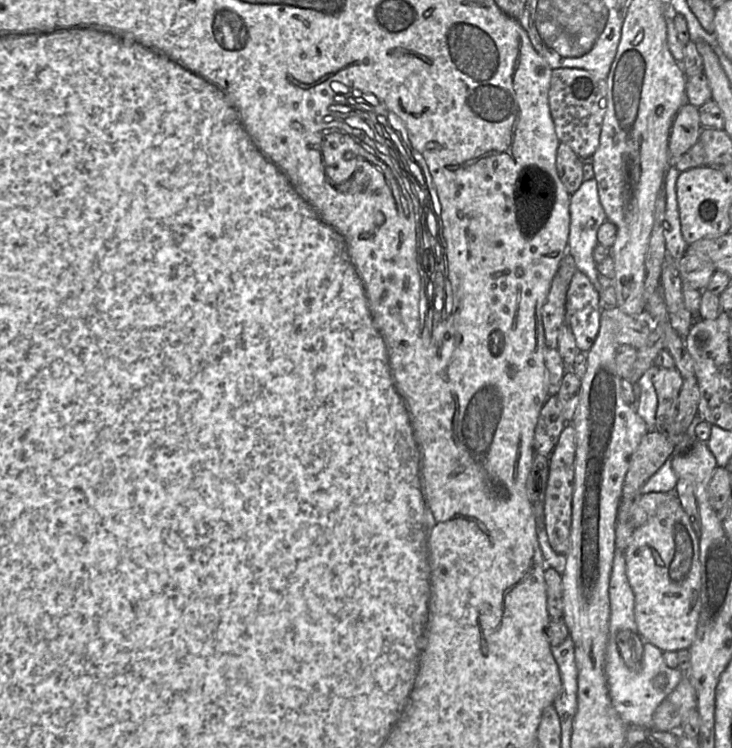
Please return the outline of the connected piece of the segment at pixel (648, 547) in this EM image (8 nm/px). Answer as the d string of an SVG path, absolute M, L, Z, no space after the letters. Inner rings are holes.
M673 493L645 524L636 528L624 553L626 574L635 596L635 621L638 634L662 652L689 649L693 644L701 611L701 563L699 534Z

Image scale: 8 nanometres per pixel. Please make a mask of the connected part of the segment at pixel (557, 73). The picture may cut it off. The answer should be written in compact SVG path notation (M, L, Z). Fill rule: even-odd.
M557 68L551 72L549 107L556 135L582 160L591 160L597 150L607 107L607 82L584 69Z

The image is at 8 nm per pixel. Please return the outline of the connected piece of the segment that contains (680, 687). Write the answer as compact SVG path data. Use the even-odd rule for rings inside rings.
M684 675L674 690L656 708L650 729L670 732L680 727L689 711L696 708L696 691L688 676Z

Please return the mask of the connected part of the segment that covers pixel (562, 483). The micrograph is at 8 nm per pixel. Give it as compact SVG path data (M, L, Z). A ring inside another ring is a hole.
M566 423L549 455L549 472L544 500L544 524L552 549L559 555L567 555L570 548L572 502L575 475L576 434L571 423Z

